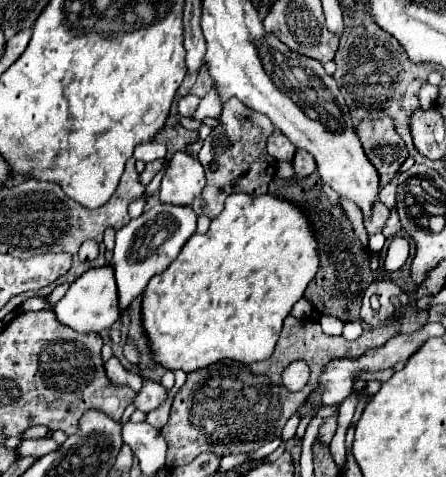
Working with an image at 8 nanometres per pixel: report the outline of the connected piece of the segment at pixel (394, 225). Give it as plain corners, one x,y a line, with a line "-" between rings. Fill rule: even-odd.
391,208
391,214
389,214
389,218
387,218
387,222
385,222
385,226
383,226
383,236
385,238
391,238
391,236
395,236
397,232
401,230
401,226
399,226
399,216
397,216
397,210
395,208

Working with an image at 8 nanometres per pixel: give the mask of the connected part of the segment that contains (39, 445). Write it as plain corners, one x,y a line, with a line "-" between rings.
45,436
45,438
31,438
31,440
23,440
21,444
19,444
19,448
17,448
17,456
19,458
23,458
23,456
45,456
45,454
49,454
49,452
55,452
55,450
59,450
61,448
61,444
57,444
51,436

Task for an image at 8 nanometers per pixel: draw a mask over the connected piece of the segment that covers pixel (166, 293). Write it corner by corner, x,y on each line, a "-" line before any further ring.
231,194
227,198
227,202
225,202
223,212
217,218
211,220
209,230
205,234
193,234
185,242
185,246
181,248
179,256
171,262
171,266
163,274
153,276
151,282
147,284
145,292
143,292
141,326
143,326
143,334
149,340
153,360
159,366
163,366
163,368
167,368
171,372
183,370
185,374
201,370
201,368
207,368
209,364
215,364
215,362
221,362
221,360
237,360
237,362
245,362
245,364
267,360
273,354
273,348
277,344
283,320
289,316
293,304
303,298
303,292
305,292
307,284
313,280
313,276
317,272
317,258
319,258
317,256
317,242
313,240
313,232
309,228
309,222
307,222
305,214
297,206
289,204
287,200
279,200
273,194
263,194
263,196
257,196
257,198
251,198
247,194

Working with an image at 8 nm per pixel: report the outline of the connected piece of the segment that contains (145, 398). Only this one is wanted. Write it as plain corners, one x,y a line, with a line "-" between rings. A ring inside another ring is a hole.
143,382
141,392
135,396
135,406
137,410
147,414
157,406
161,406
165,402
165,396
167,396
167,390
159,382

